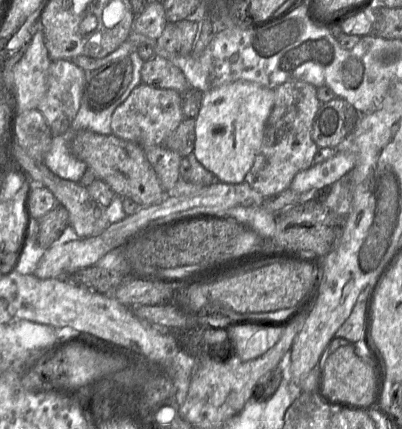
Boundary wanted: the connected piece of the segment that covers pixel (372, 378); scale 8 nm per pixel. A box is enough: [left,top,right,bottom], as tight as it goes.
[318,345,378,406]

